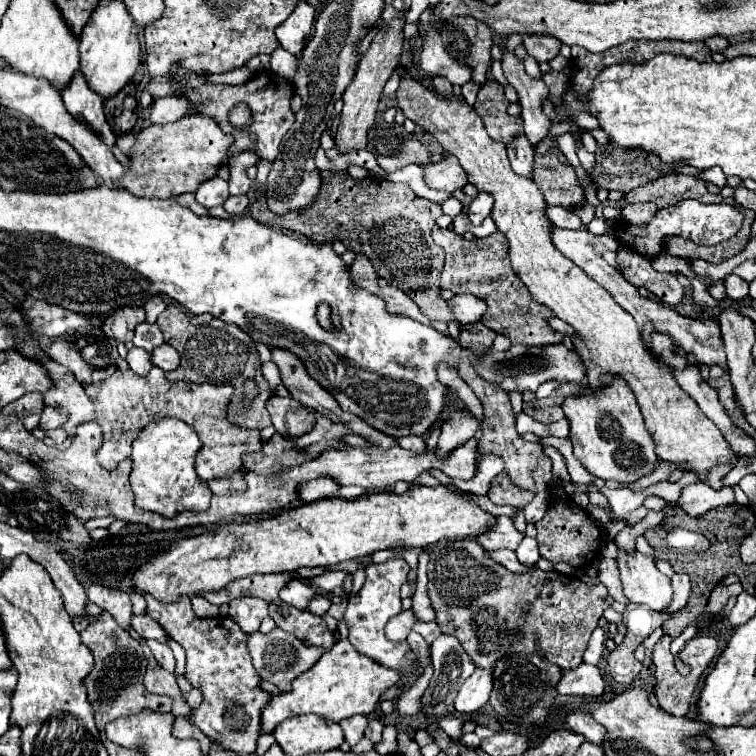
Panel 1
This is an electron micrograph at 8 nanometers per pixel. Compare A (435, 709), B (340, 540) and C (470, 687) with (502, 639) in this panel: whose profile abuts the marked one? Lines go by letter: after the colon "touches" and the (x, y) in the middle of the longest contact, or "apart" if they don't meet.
A: touches (461, 646)
B: touches (451, 538)
C: touches (483, 667)

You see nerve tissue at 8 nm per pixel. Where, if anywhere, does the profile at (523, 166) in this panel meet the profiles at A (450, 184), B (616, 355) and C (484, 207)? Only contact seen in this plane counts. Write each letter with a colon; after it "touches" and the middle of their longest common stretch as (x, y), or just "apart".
A: apart
B: touches (512, 168)
C: apart

